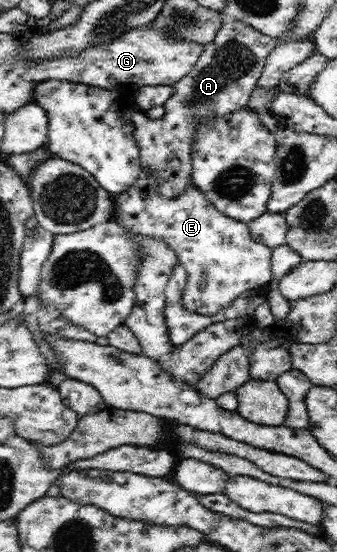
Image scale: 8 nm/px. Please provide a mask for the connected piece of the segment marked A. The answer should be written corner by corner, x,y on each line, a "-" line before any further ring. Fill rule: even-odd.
220,16
220,27
216,30
213,38
204,44
198,61
192,71
176,83
175,95
166,103
166,115
160,120
154,120
148,116
144,109
134,104
128,105
128,122
132,126
132,137
139,149
142,164
154,164
162,176
162,194
164,196
175,196
190,180
192,173
191,159
189,158
189,143
191,142
191,131
193,123
198,118
208,114
234,113
240,107
246,107
252,90
257,86
262,77
267,55
275,48
277,40
264,35
252,25
240,18

